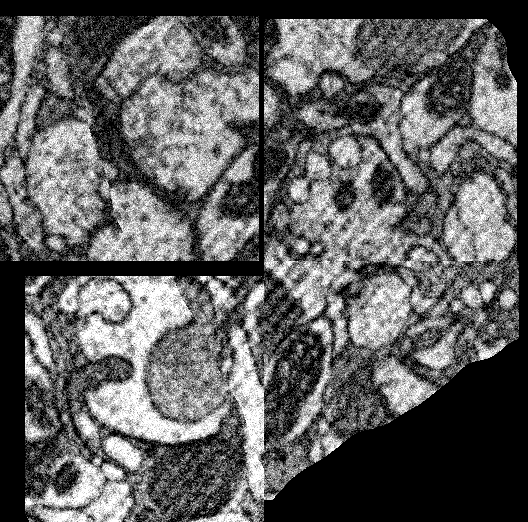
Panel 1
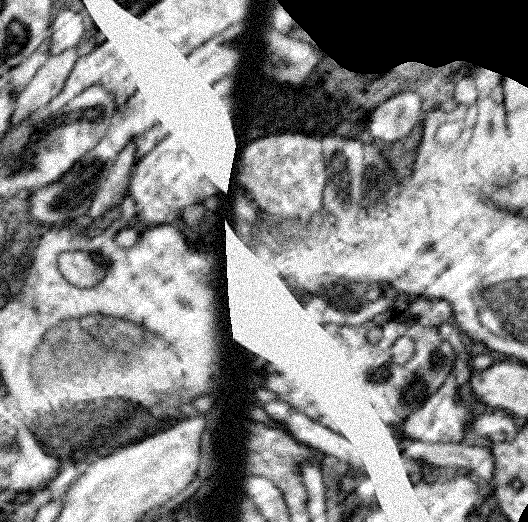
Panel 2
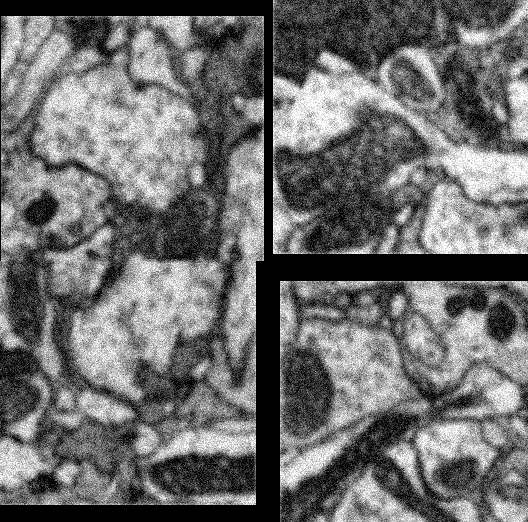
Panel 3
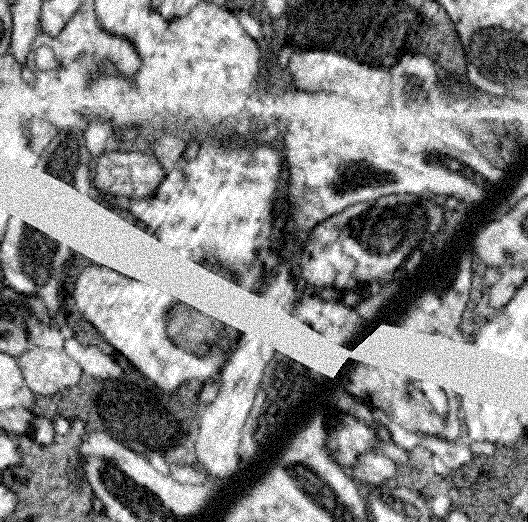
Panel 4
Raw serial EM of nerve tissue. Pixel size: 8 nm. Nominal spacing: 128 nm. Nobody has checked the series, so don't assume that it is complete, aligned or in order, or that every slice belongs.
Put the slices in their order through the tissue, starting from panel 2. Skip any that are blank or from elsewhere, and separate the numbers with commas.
2, 1, 4, 3

